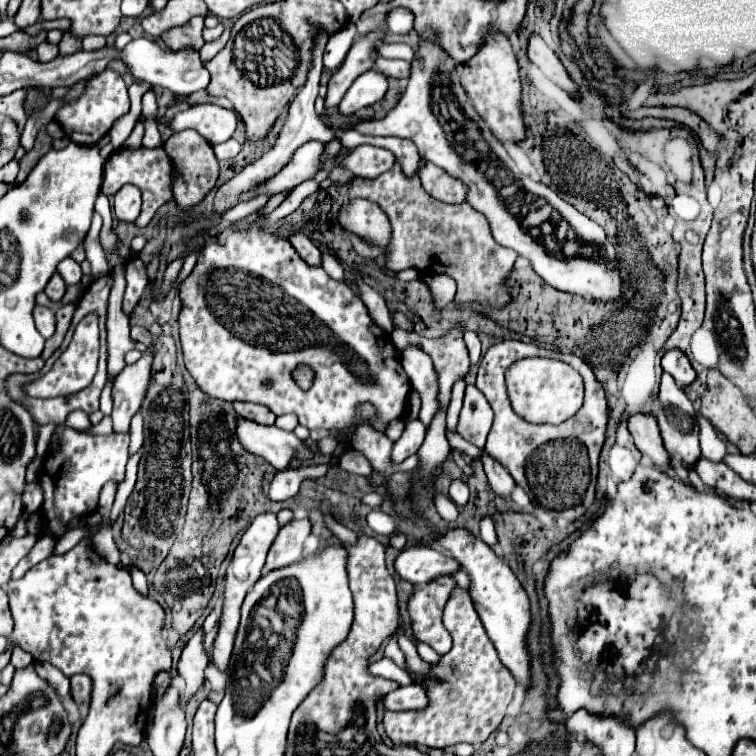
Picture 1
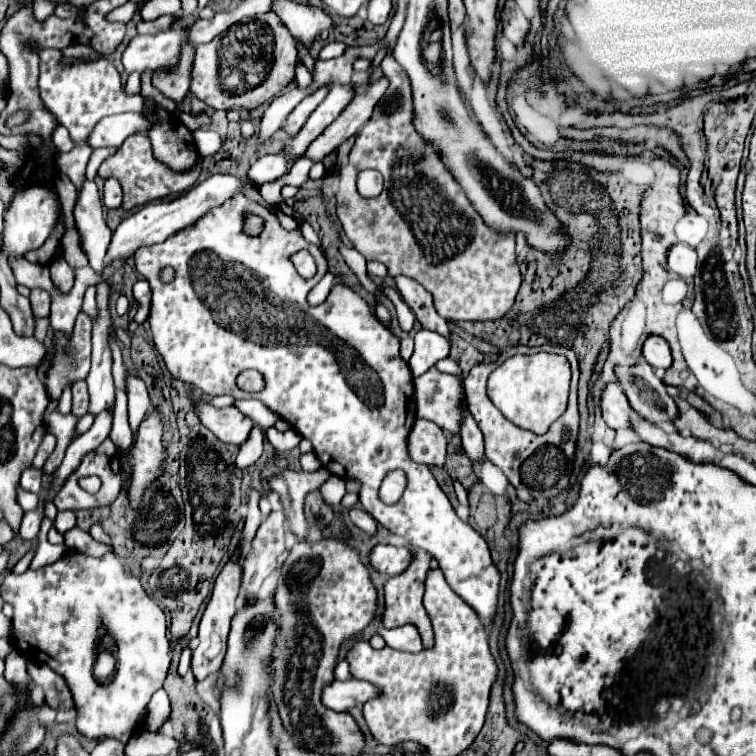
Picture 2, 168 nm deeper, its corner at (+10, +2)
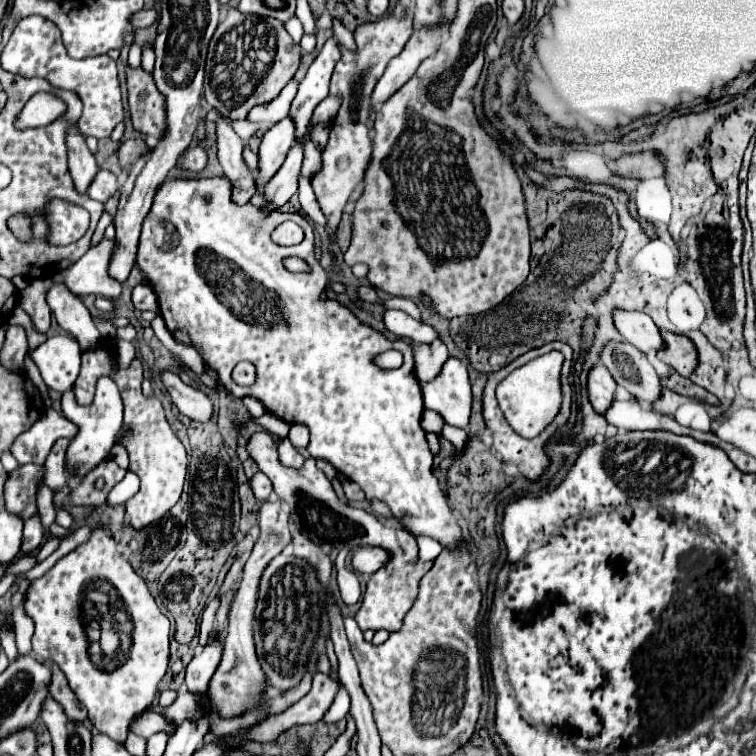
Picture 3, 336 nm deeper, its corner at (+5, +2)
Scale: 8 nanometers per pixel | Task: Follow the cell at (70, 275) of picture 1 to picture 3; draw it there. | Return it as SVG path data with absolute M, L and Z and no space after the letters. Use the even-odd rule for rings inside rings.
M51 285L47 291L47 305L51 307L57 323L79 341L83 351L99 347L101 333L97 331L91 313L81 303L81 299L77 299L77 295L69 295L65 287Z

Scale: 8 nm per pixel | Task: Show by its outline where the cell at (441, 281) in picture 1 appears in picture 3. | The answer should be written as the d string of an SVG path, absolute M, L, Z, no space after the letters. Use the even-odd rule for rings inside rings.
M449 357L441 373L427 383L421 383L425 409L437 411L449 425L465 429L471 415L471 381L465 363Z

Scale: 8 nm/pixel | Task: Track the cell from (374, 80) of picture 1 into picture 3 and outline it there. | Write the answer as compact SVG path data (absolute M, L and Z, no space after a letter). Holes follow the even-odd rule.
M293 145L285 163L281 165L277 175L265 185L265 189L261 193L265 197L265 203L259 205L259 209L265 215L283 207L297 193L299 171L301 171L301 145Z

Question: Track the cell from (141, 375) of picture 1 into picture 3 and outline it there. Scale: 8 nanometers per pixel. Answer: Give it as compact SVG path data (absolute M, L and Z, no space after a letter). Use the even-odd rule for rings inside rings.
M35 515L33 519L25 521L23 527L23 539L21 539L21 553L33 553L41 547L43 543L43 527L41 527L41 517Z

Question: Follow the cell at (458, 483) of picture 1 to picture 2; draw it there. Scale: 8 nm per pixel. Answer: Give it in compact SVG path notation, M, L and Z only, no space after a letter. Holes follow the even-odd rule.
M416 419L410 437L408 437L408 455L410 459L424 463L424 465L438 465L444 467L446 463L446 449L448 441L442 429L424 419Z

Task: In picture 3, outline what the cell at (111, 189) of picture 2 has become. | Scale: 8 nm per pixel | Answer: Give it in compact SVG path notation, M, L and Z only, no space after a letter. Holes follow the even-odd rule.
M99 171L89 185L89 197L105 203L119 189L119 181L111 171Z

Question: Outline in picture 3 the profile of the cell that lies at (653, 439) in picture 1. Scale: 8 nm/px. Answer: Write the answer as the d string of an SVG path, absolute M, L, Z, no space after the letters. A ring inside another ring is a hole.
M597 363L589 369L587 375L587 393L589 393L589 401L593 405L593 409L597 413L605 411L605 407L613 401L613 393L615 393L615 381L609 375L609 371Z

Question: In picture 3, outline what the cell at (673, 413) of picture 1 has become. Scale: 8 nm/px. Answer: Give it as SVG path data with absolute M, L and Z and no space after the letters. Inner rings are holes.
M609 341L601 351L601 363L633 397L653 403L661 395L659 375L637 347L625 341Z

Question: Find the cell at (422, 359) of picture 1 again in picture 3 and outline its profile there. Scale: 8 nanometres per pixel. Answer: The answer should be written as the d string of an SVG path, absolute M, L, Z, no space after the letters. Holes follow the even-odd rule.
M299 177L299 189L297 189L297 195L299 195L299 205L301 209L307 213L307 217L311 221L315 221L317 225L325 225L325 215L321 213L319 209L319 203L315 199L315 193L313 193L313 187L311 187L311 179L307 177Z

